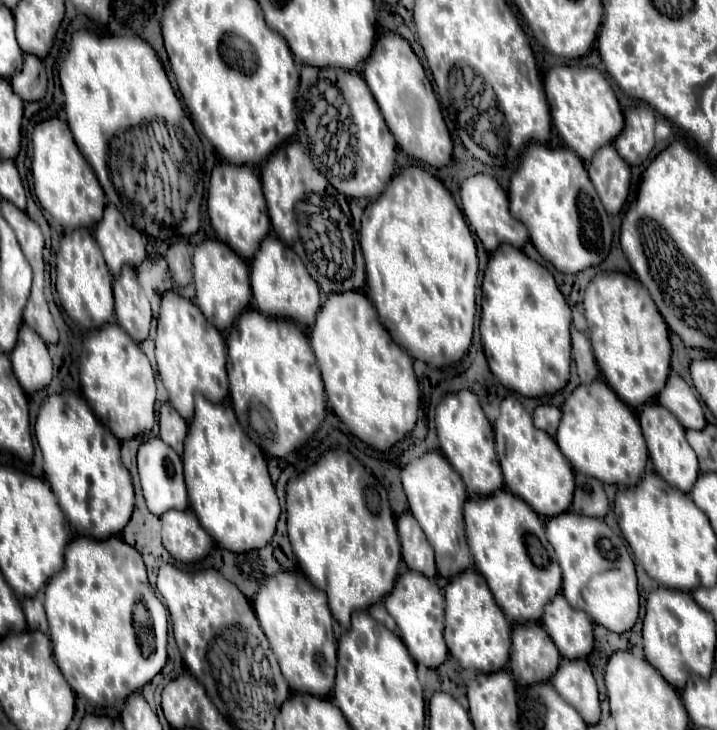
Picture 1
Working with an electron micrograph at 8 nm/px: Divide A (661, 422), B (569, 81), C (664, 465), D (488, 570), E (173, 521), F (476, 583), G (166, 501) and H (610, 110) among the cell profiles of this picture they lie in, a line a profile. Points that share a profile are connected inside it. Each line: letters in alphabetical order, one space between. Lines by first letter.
A C
B H
D
E
F
G

